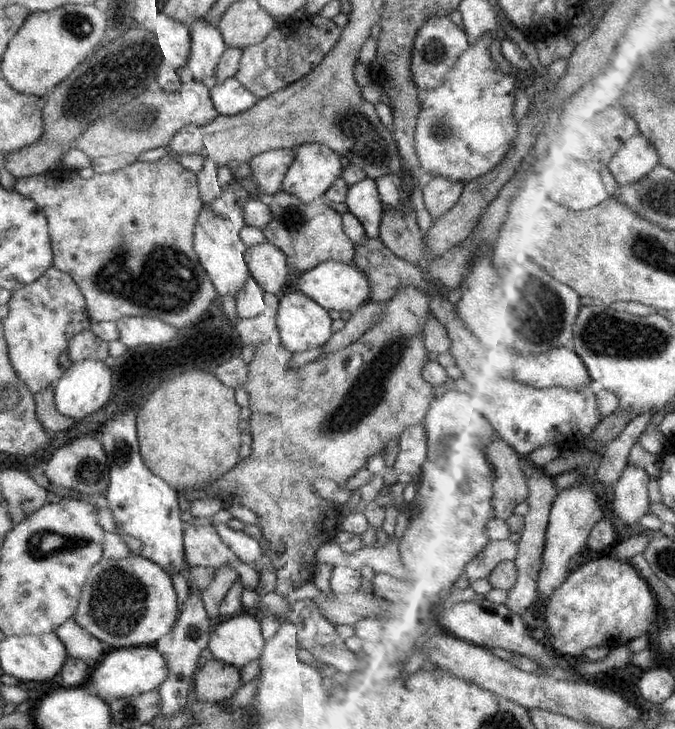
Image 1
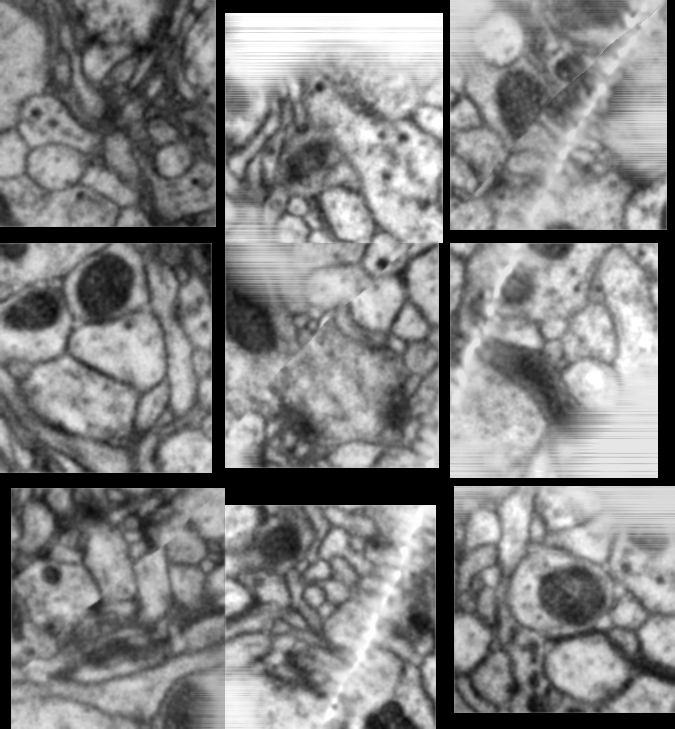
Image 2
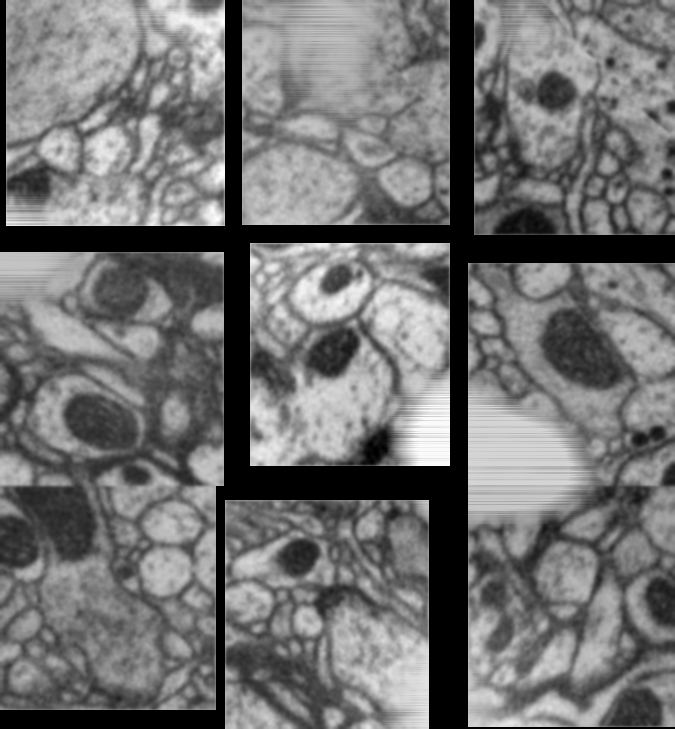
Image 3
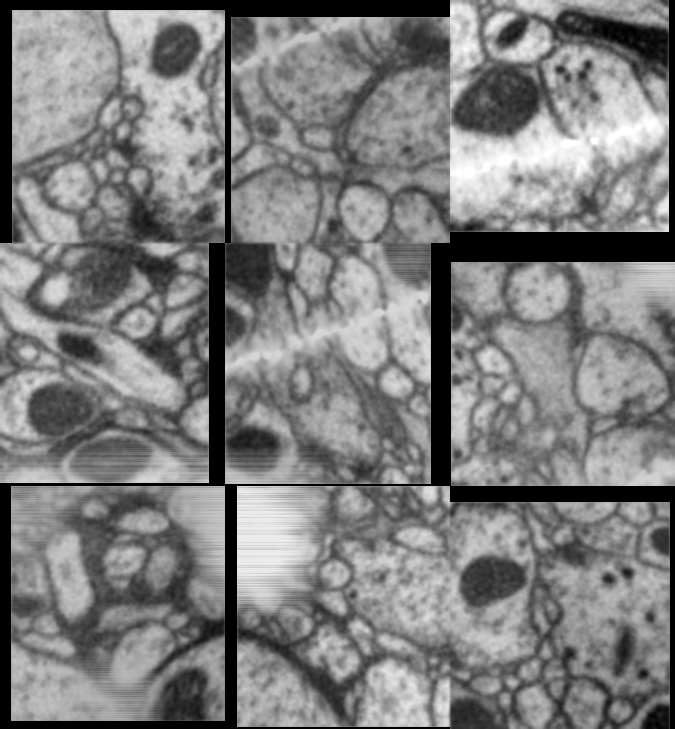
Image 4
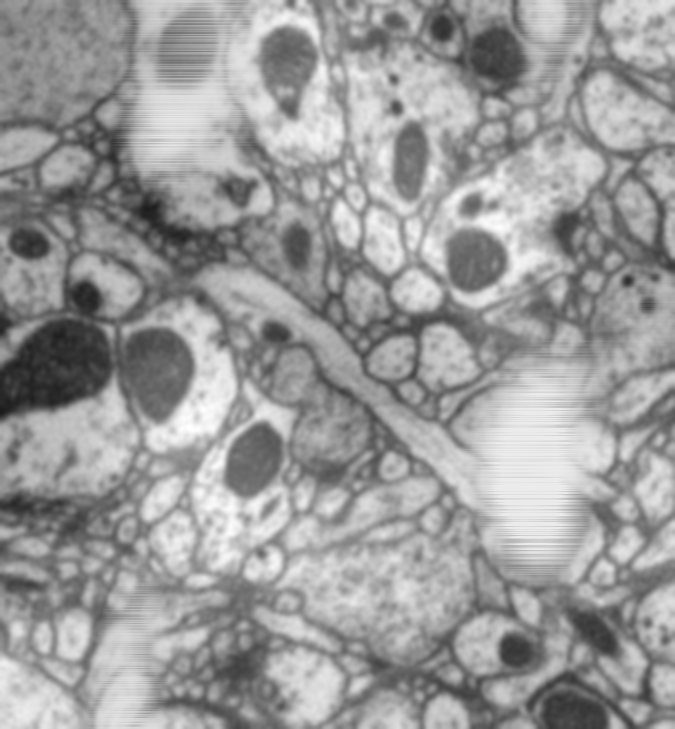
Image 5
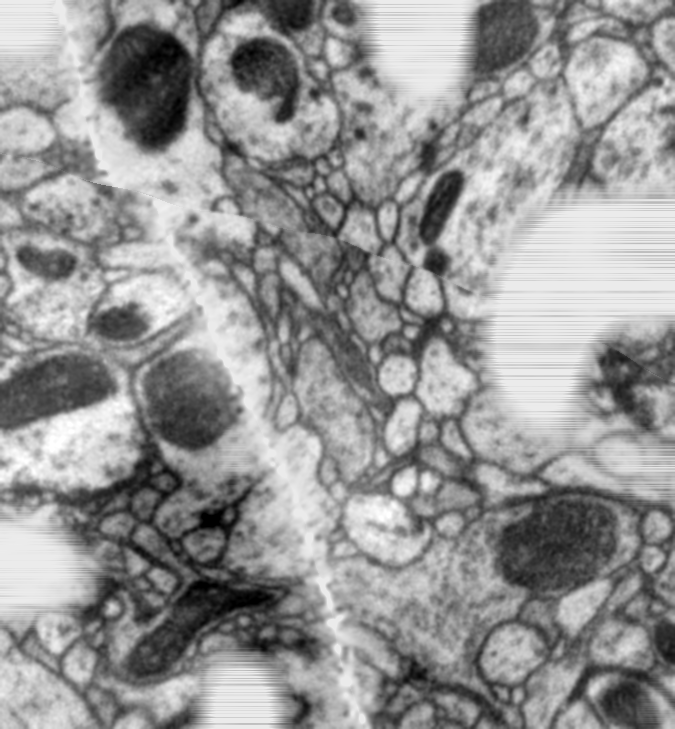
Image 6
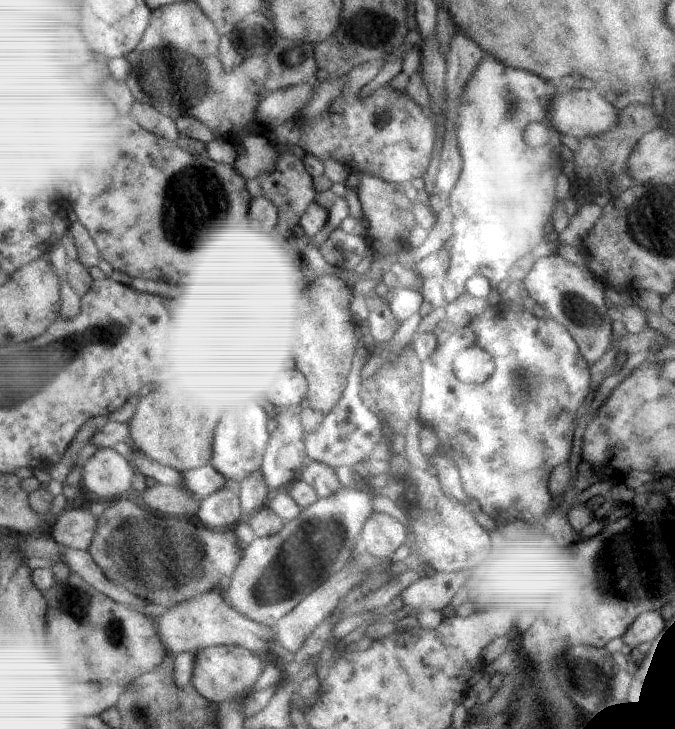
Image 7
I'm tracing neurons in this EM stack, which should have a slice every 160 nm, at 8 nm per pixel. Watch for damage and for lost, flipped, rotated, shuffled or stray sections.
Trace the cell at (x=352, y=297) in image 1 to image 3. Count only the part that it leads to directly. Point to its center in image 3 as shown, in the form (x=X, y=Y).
(x=175, y=523)

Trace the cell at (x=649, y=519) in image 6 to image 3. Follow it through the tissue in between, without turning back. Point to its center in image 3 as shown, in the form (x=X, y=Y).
(x=209, y=324)

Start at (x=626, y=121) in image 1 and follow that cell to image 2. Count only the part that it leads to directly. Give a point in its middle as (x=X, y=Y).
(x=45, y=120)

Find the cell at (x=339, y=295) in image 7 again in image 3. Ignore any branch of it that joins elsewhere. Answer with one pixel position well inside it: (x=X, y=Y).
(x=132, y=492)

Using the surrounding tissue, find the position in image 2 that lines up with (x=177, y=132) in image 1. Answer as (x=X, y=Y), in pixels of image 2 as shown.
(x=469, y=175)

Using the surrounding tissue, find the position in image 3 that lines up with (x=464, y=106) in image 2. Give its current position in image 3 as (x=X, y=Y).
(x=489, y=330)

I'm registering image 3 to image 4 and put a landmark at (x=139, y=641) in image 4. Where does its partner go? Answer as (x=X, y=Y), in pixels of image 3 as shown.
(x=593, y=669)

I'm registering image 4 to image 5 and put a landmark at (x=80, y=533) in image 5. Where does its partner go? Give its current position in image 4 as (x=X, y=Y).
(x=75, y=514)

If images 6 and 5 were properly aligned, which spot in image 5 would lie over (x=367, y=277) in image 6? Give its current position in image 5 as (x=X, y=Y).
(x=360, y=278)

